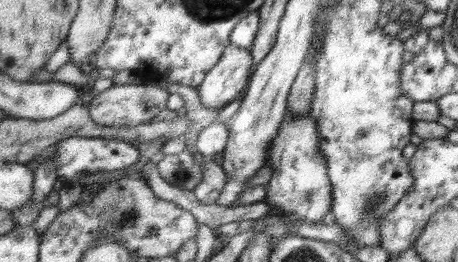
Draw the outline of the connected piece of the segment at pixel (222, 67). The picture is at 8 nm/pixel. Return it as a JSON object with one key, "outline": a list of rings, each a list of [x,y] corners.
{"outline":[[[229,45],[197,87],[200,104],[221,110],[243,95],[254,71],[251,52]]]}

